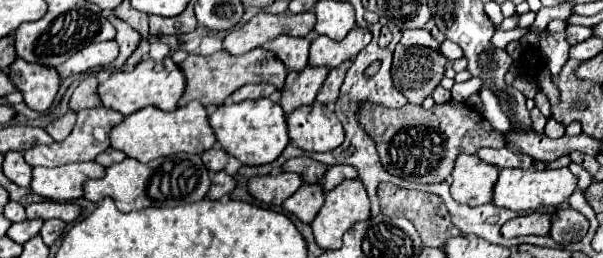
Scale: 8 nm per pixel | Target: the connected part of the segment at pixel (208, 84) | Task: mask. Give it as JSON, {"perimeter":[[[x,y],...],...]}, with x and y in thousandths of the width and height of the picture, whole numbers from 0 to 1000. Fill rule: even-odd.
{"perimeter":[[[423,186],[410,209],[400,209],[400,217],[386,217],[373,194],[367,202],[357,202],[350,217],[333,217],[333,209],[313,209],[307,225],[307,240],[297,248],[307,279],[307,302],[310,302],[310,349],[303,364],[303,380],[297,388],[297,411],[303,403],[313,403],[317,388],[327,388],[333,395],[337,411],[347,411],[347,403],[370,403],[393,341],[406,333],[406,326],[453,326],[459,349],[469,349],[473,333],[473,295],[476,295],[476,264],[473,248],[453,217],[443,186]]]}

